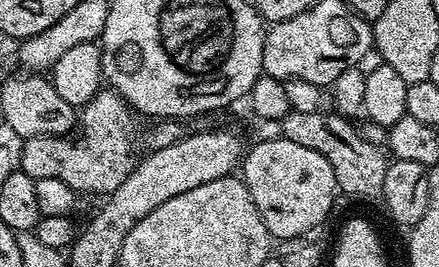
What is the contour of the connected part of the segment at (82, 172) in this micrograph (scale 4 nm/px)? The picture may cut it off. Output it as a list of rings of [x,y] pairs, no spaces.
[[[101,90],[94,101],[96,108],[96,140],[79,144],[66,136],[29,136],[18,148],[18,168],[34,181],[42,178],[58,178],[66,182],[77,194],[89,192],[107,198],[112,195],[134,170],[138,159],[136,152],[137,113],[117,92]]]

